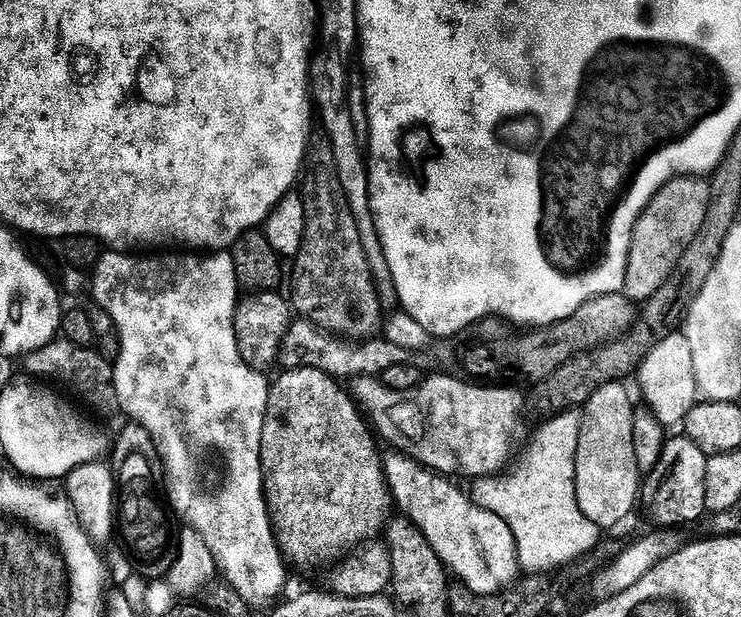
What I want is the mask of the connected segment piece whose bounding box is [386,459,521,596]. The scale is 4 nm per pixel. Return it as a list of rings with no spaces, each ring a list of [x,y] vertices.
[[[405,460],[387,461],[388,491],[395,507],[401,508],[401,513],[424,535],[445,569],[455,579],[457,576],[463,587],[483,596],[511,587],[519,579],[521,566],[510,526],[480,507],[469,493],[459,492],[451,479]]]

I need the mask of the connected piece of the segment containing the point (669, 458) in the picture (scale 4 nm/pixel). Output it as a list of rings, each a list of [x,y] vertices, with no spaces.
[[[677,434],[676,437],[665,439],[664,449],[662,450],[658,462],[653,468],[647,469],[646,475],[643,477],[640,485],[640,495],[638,497],[639,507],[644,508],[644,512],[653,520],[657,529],[674,528],[679,529],[680,524],[692,524],[700,515],[705,515],[706,509],[706,488],[705,476],[706,466],[708,465],[708,457],[702,450],[698,450],[698,446],[694,446],[694,442],[689,436]]]

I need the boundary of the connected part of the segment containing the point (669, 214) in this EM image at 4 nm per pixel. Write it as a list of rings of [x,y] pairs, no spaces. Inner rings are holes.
[[[677,176],[666,182],[662,190],[658,190],[658,194],[654,194],[632,231],[623,291],[629,300],[649,300],[672,277],[677,262],[706,220],[709,191],[707,179],[699,176]]]

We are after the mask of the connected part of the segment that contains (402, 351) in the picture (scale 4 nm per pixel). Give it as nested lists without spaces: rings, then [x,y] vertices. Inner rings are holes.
[[[293,319],[288,328],[288,333],[282,338],[280,347],[279,367],[284,370],[293,368],[313,368],[322,370],[327,376],[344,382],[347,376],[350,378],[380,378],[386,370],[395,364],[407,364],[410,353],[402,346],[394,346],[387,338],[373,338],[355,346],[350,342],[343,342],[329,336],[321,328],[316,328],[308,320]]]

